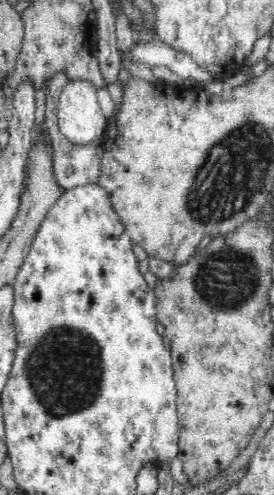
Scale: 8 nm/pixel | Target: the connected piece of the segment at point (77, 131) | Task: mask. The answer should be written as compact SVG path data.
M68 81L65 84L57 117L61 135L78 146L98 143L110 131L96 89L87 81Z

